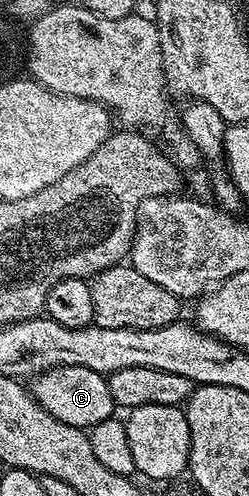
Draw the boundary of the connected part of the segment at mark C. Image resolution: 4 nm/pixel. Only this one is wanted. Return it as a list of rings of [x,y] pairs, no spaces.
[[[56,365],[35,374],[30,381],[33,400],[62,423],[75,429],[91,430],[92,426],[113,416],[114,406],[105,374],[81,365]]]

